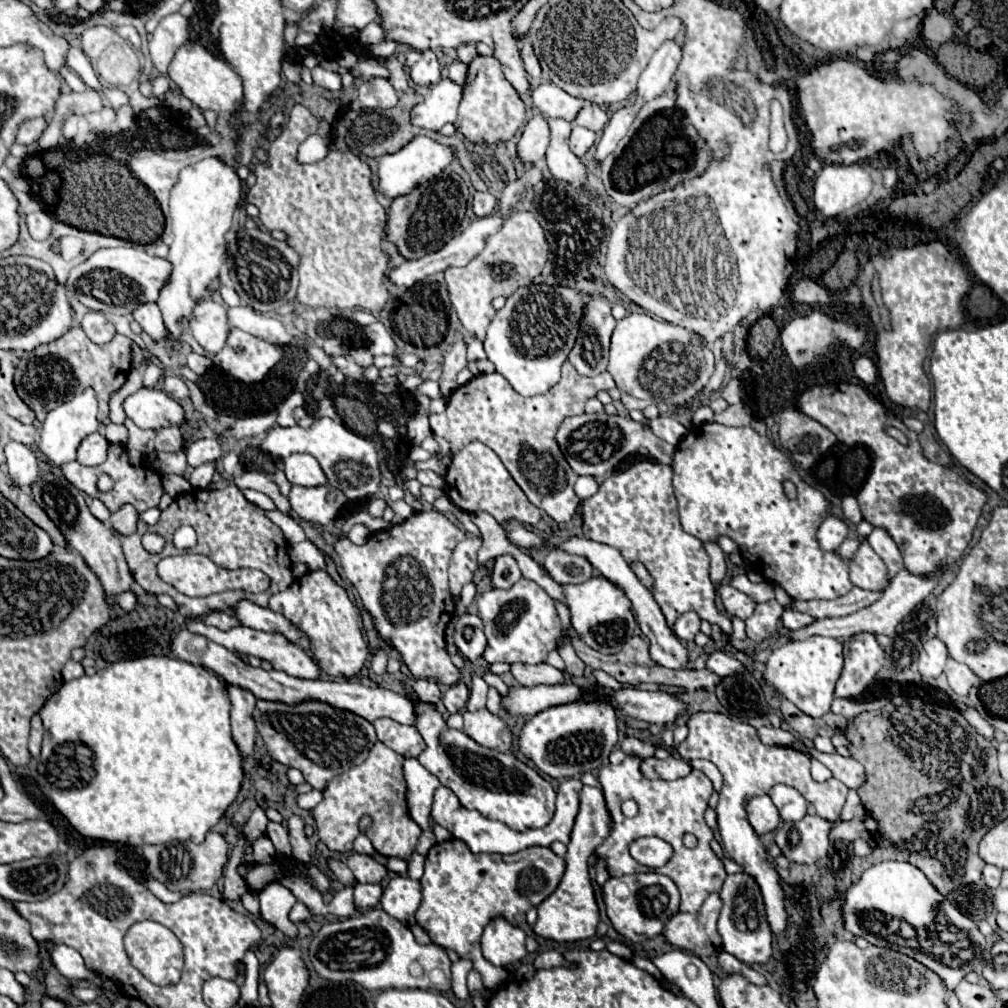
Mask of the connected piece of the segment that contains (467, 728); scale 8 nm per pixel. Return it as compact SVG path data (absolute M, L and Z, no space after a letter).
M481 708L477 712L465 712L463 718L465 718L463 732L471 736L475 742L499 752L511 750L513 732L505 720L491 714L487 708Z

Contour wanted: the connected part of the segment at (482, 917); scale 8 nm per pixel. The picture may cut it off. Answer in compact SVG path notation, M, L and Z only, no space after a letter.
M447 840L441 844L435 844L427 858L425 858L425 874L421 878L421 892L423 892L423 902L415 914L417 924L429 934L433 944L439 944L443 948L449 948L457 952L459 958L471 958L475 962L475 970L479 970L483 978L483 986L487 990L495 990L507 980L507 970L495 970L487 960L481 958L481 948L479 948L479 938L483 934L483 928L493 916L503 914L511 924L519 926L523 924L525 912L533 906L539 906L545 898L549 898L555 888L559 886L561 878L565 874L565 858L557 856L551 848L543 846L531 846L525 848L523 852L517 854L471 854L467 846L461 840Z

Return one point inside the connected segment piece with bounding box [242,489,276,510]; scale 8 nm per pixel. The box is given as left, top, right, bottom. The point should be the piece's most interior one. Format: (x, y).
(263, 501)

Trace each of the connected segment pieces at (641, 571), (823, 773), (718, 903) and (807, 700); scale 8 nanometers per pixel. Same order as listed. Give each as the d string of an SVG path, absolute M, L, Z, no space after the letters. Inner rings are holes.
M629 562L629 566L635 572L635 576L643 582L643 586L647 586L647 590L653 590L653 578L647 574L647 568L641 562Z
M809 756L811 761L810 772L813 779L817 782L825 782L832 777L831 771L820 763L817 759Z
M709 894L695 914L675 914L665 924L665 938L677 946L695 952L699 958L719 954L721 952L721 938L717 932L719 910L723 908L723 900L719 894Z
M811 636L807 640L789 640L787 644L773 650L767 660L765 680L775 688L777 694L791 700L801 712L811 718L821 718L829 712L833 702L835 682L843 670L843 644L835 638Z

